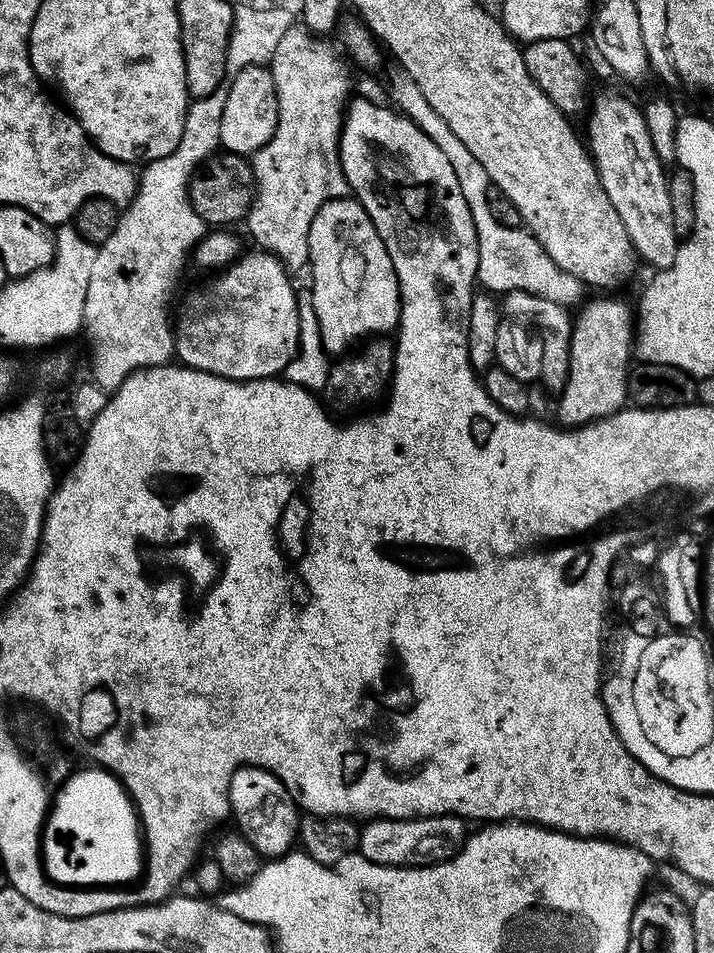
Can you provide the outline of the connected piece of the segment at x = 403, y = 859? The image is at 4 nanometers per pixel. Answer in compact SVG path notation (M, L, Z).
M418 816L415 820L377 818L367 821L360 828L358 852L375 864L393 864L395 868L421 868L455 856L469 835L470 828L463 816Z

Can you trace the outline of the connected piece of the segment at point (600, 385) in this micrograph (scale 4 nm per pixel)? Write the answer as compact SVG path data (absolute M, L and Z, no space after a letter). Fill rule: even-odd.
M615 295L597 296L600 296L597 300L589 299L572 321L570 370L566 386L558 396L560 405L555 417L564 426L591 424L594 420L613 416L629 399L628 374L634 360L634 312L628 309L626 301L615 300L612 297Z

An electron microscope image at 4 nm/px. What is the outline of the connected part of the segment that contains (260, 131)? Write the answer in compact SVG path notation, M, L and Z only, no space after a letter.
M255 64L243 68L231 77L226 94L226 106L222 110L220 148L233 156L251 157L266 146L278 126L278 95L275 94L274 78L268 66Z

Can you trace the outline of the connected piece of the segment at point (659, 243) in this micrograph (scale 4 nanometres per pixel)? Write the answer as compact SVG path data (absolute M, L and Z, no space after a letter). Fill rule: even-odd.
M600 92L593 100L591 97L587 112L586 147L596 163L596 173L600 175L602 190L606 190L606 198L610 198L614 210L618 210L622 226L626 226L632 249L652 270L670 267L674 262L678 237L674 230L674 213L670 210L668 176L664 172L665 165L654 150L643 111L635 108L624 96Z

